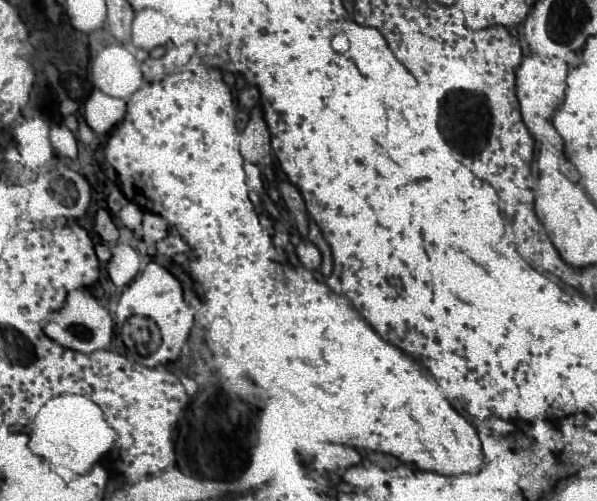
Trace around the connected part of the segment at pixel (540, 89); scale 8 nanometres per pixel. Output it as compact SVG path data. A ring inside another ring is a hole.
M530 53L522 59L520 67L516 69L516 95L520 101L520 113L534 135L536 141L542 143L544 149L560 155L562 153L562 137L556 133L556 129L550 125L550 117L556 111L556 107L564 101L566 91L566 73L568 65L558 57L544 57L538 53Z

